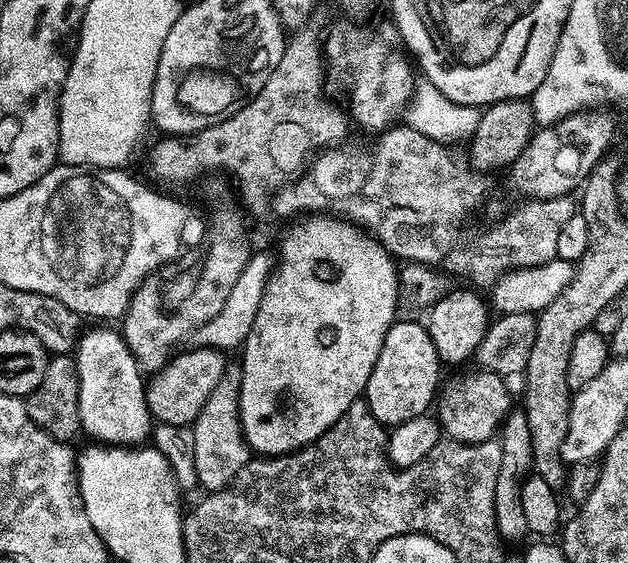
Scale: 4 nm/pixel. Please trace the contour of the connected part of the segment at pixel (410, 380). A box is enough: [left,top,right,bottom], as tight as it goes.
[363,321,443,428]

